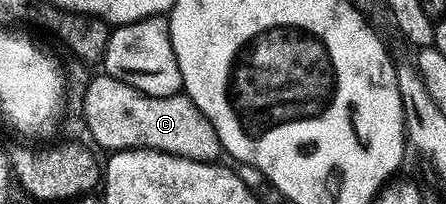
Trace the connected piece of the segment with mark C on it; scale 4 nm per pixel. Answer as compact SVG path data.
M99 73L99 76L88 85L87 92L83 95L83 119L87 122L87 131L95 138L96 145L104 147L107 153L117 151L163 151L167 155L179 155L183 159L196 159L198 163L214 163L220 158L218 155L222 156L224 154L221 141L217 137L217 129L213 129L209 117L205 117L205 113L201 113L201 109L197 109L195 102L186 93L170 95L169 97L149 97L145 93L133 89L133 85L125 85L125 81L117 81L112 75L106 73Z

